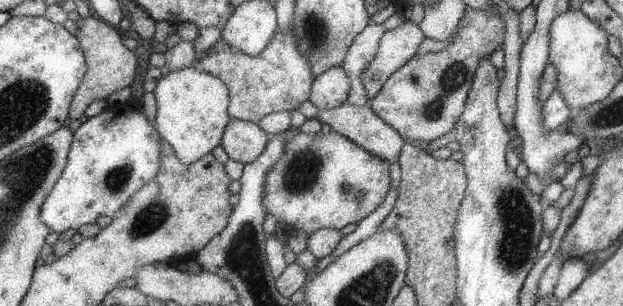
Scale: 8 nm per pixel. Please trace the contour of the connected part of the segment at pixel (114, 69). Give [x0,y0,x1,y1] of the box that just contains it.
[71,17,138,122]

